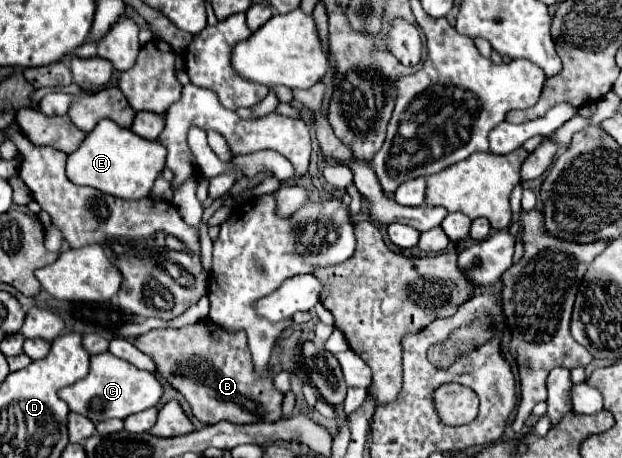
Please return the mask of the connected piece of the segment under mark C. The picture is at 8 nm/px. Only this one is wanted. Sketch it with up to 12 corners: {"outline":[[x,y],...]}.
{"outline":[[110,352],[58,396],[100,422],[152,408],[164,388],[152,372]]}

